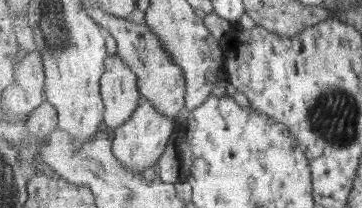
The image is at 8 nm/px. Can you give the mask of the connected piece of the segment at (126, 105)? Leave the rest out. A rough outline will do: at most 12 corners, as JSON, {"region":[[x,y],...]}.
{"region":[[117,53],[108,55],[101,86],[103,127],[127,123],[143,96],[138,75]]}

